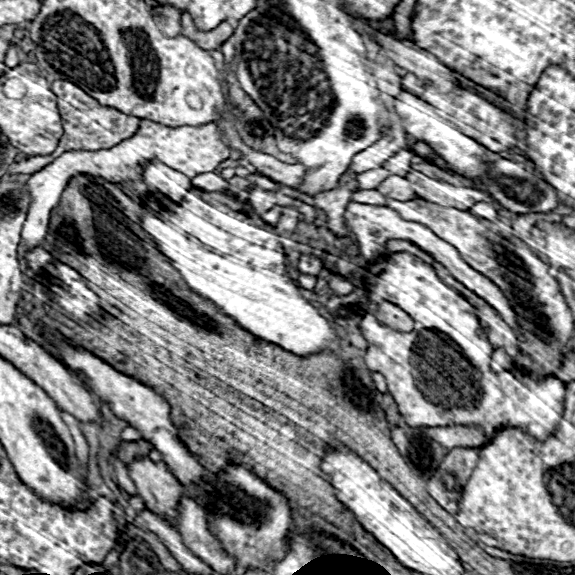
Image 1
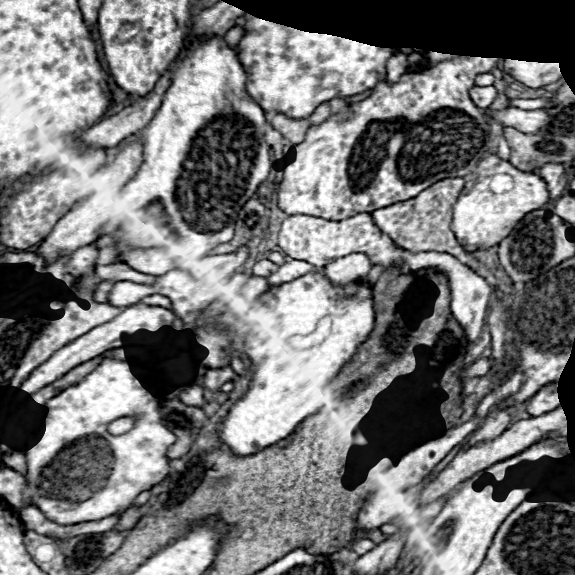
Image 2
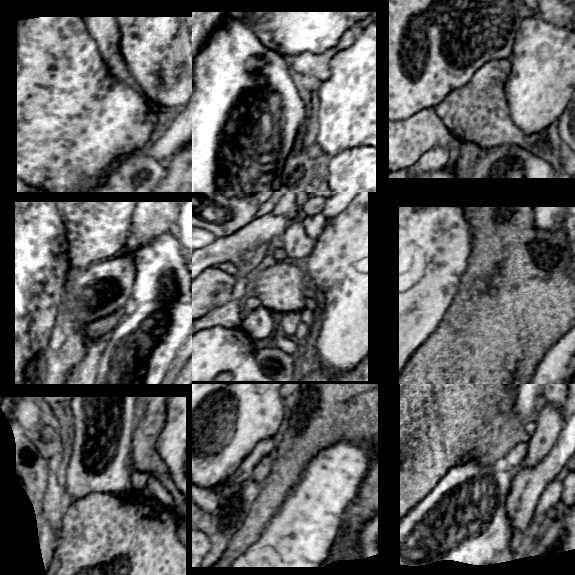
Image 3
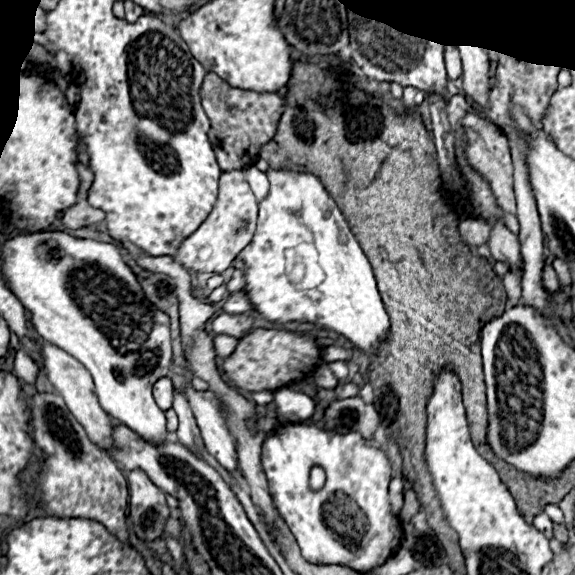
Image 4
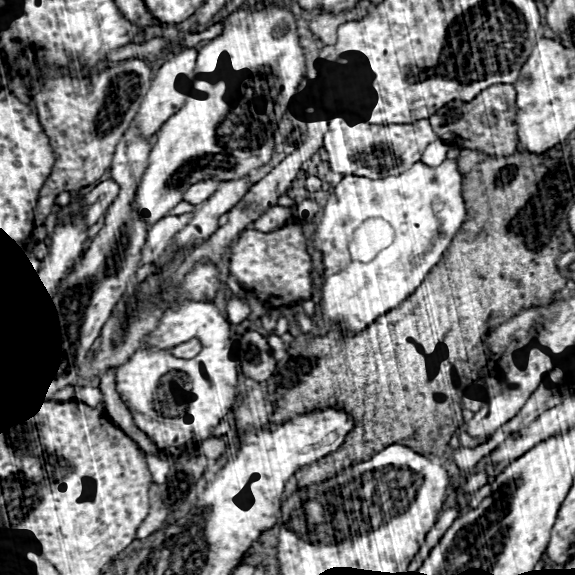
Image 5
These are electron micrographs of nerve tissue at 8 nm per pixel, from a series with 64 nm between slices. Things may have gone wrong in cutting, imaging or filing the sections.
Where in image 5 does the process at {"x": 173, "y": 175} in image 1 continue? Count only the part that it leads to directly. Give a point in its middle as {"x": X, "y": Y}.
{"x": 438, "y": 152}

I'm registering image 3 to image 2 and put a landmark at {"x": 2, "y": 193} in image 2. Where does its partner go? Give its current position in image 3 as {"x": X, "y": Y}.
{"x": 60, "y": 207}

